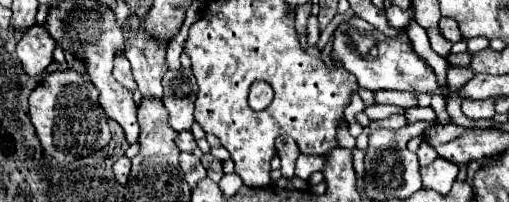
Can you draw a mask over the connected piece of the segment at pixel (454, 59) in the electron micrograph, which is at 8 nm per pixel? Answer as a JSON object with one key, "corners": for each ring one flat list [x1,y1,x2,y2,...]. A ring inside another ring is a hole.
{"corners":[[460,52,450,54,446,59,449,66,467,67,471,62,471,54,469,52]]}

